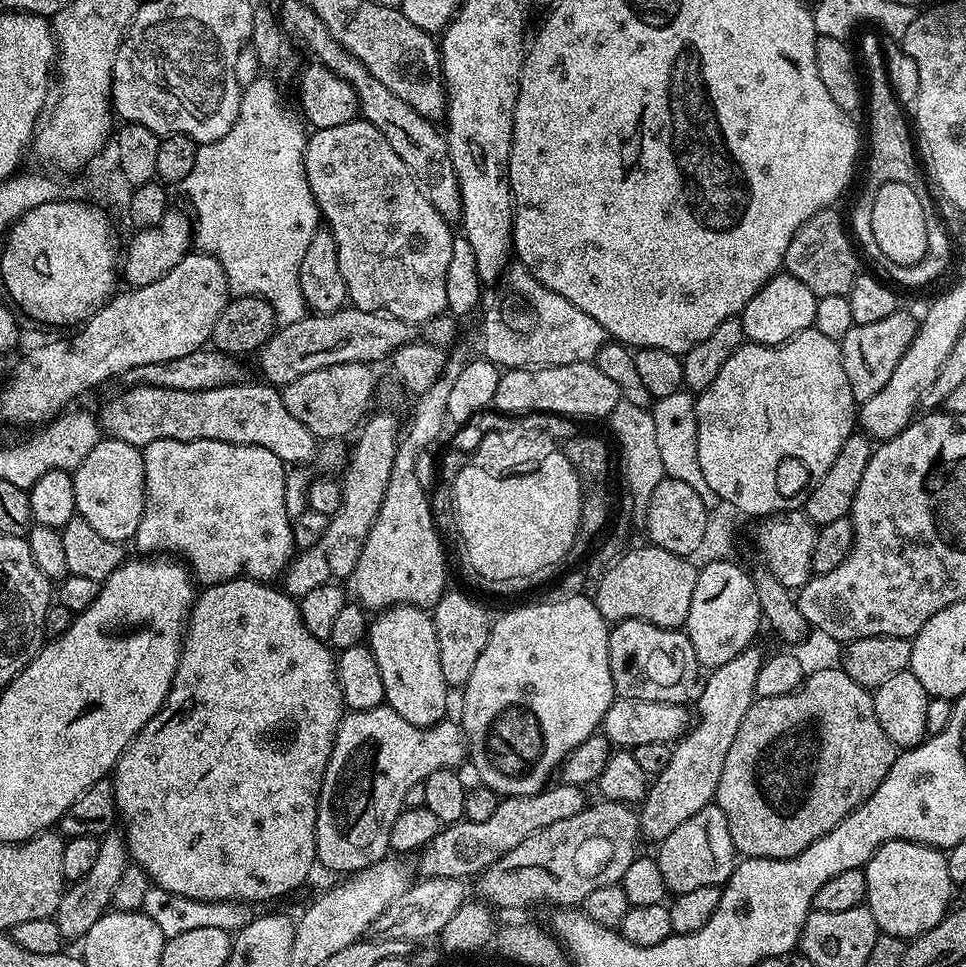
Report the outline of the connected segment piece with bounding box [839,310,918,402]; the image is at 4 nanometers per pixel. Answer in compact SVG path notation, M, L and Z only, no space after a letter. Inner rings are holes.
M897 310L890 314L890 318L881 318L878 322L869 324L853 324L850 334L839 341L840 353L842 354L842 366L846 370L846 378L850 382L850 390L857 402L868 400L890 379L894 374L894 366L906 354L912 339L916 337L918 327L917 317L912 317L904 310Z

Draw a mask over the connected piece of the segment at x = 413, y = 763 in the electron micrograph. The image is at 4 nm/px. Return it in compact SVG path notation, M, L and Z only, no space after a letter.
M387 706L349 711L336 728L336 741L324 771L320 801L316 807L316 858L319 867L351 874L385 859L390 852L390 826L394 826L394 818L398 818L405 808L406 790L410 790L414 782L424 782L427 776L434 774L434 770L459 769L459 764L465 760L464 734L455 719L445 718L428 728L419 728Z

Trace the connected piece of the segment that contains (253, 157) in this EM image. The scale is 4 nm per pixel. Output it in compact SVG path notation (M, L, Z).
M261 74L254 78L254 82L250 82L250 86L242 89L240 109L234 126L230 126L222 138L197 147L194 170L186 174L188 190L184 196L187 202L192 203L194 220L220 220L220 228L194 228L194 240L201 249L248 248L251 244L258 243L260 236L268 236L268 252L217 251L215 257L226 274L229 293L233 297L257 296L270 302L277 325L283 326L298 322L306 314L300 285L300 267L317 228L321 227L322 217L320 207L310 190L310 182L306 182L305 125L292 117L290 109L284 108L284 100L275 82L268 76L271 75Z

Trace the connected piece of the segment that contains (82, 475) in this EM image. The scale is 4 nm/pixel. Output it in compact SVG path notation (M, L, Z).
M101 438L98 446L94 446L94 450L90 450L86 458L82 458L82 466L78 466L72 473L72 481L74 482L77 516L90 522L90 527L98 530L102 538L128 542L135 537L138 522L142 522L142 510L144 509L144 454L141 449L121 440Z

